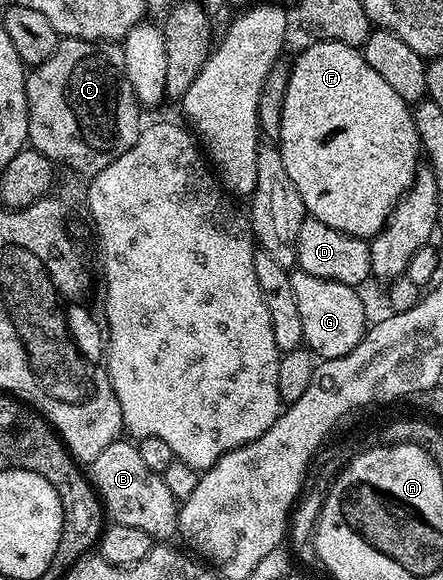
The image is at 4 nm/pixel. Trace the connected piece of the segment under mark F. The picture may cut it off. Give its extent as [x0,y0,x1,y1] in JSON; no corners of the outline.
[278,40,422,240]

